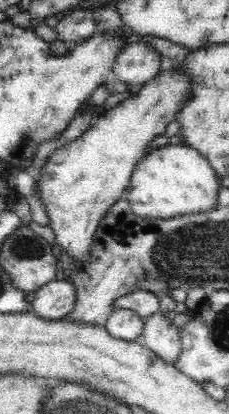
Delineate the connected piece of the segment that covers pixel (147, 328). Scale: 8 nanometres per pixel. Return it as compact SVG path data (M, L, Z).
M157 311L148 319L144 319L141 342L161 360L173 366L182 351L180 329L175 327L171 321L165 319L165 315L161 311Z

